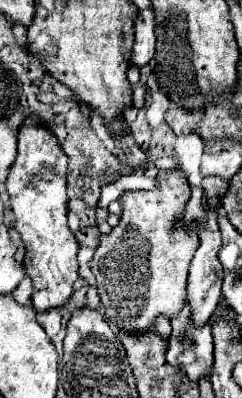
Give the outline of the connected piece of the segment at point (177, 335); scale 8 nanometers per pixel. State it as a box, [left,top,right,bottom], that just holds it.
[166,308,214,382]

